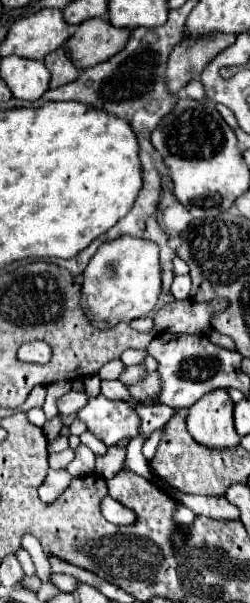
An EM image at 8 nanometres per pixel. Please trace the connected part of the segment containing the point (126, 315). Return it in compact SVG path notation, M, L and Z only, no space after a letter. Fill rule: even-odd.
M123 235L105 243L83 271L81 307L91 323L99 329L115 327L121 321L145 317L161 295L159 249L155 243Z

